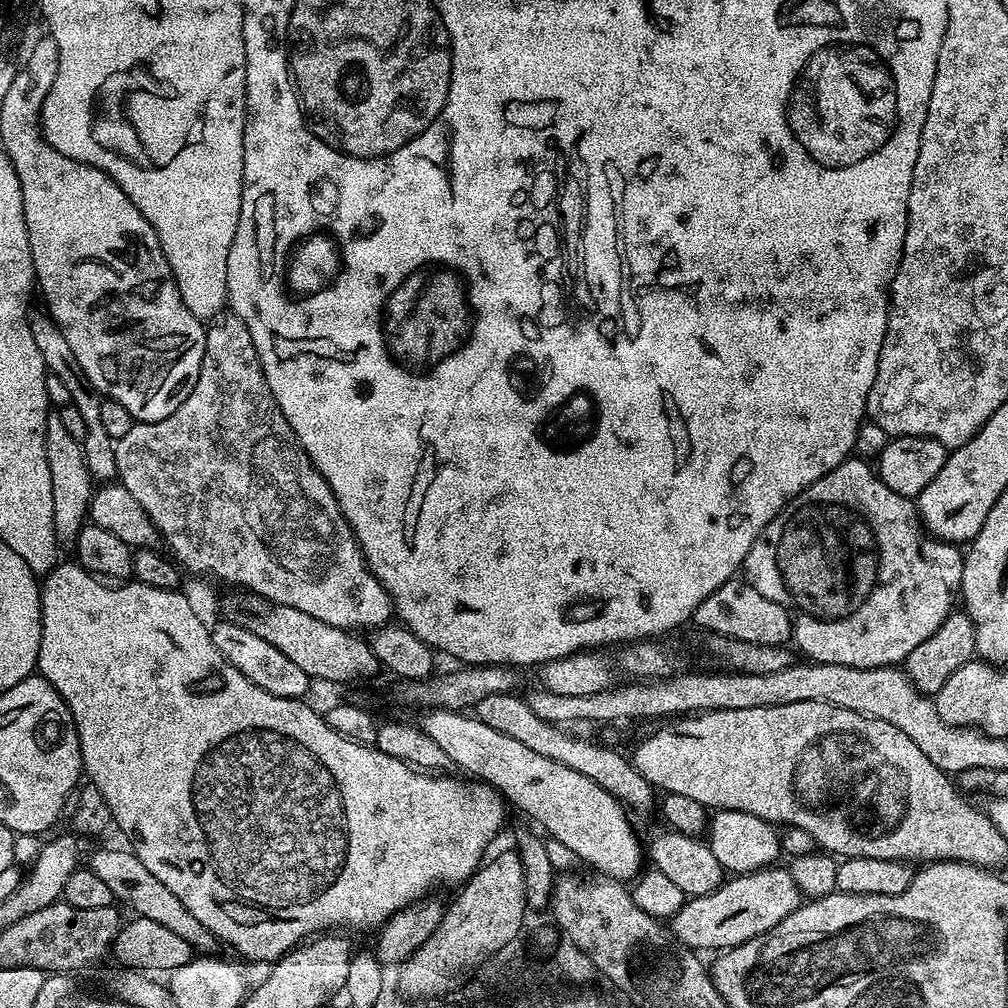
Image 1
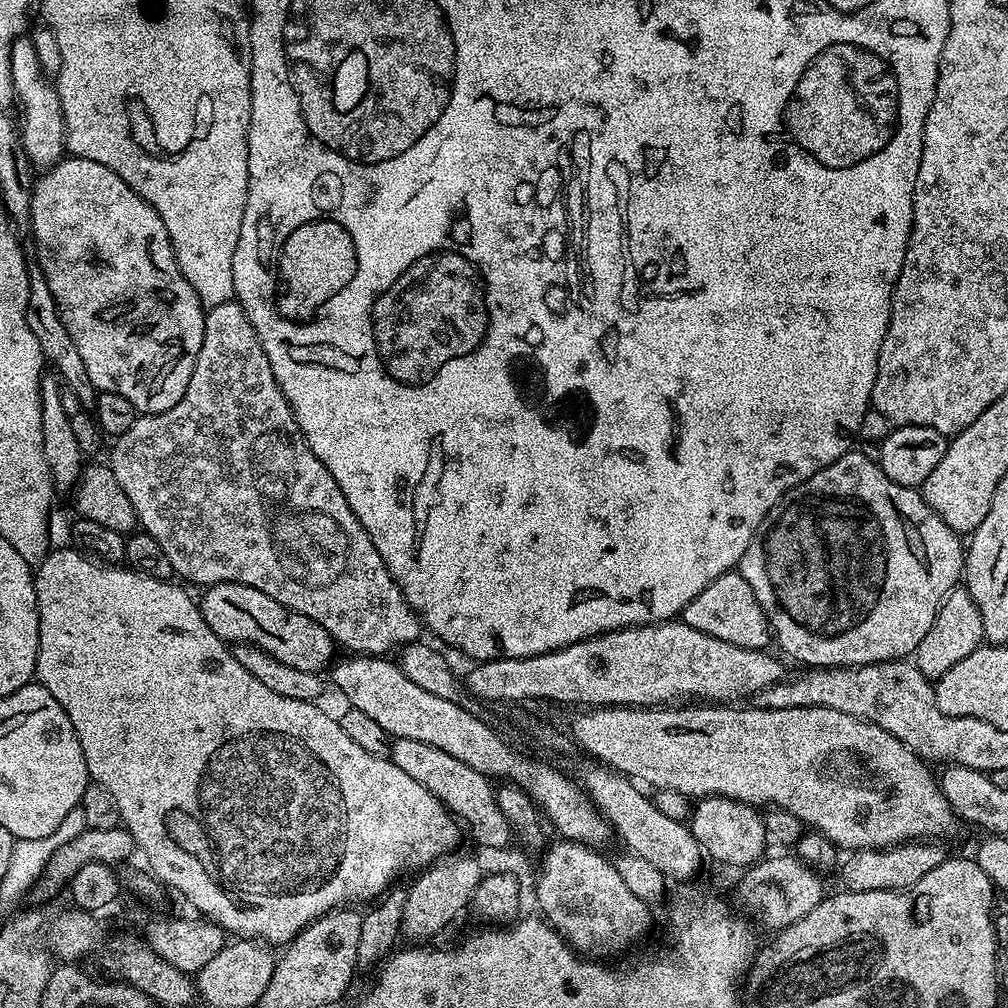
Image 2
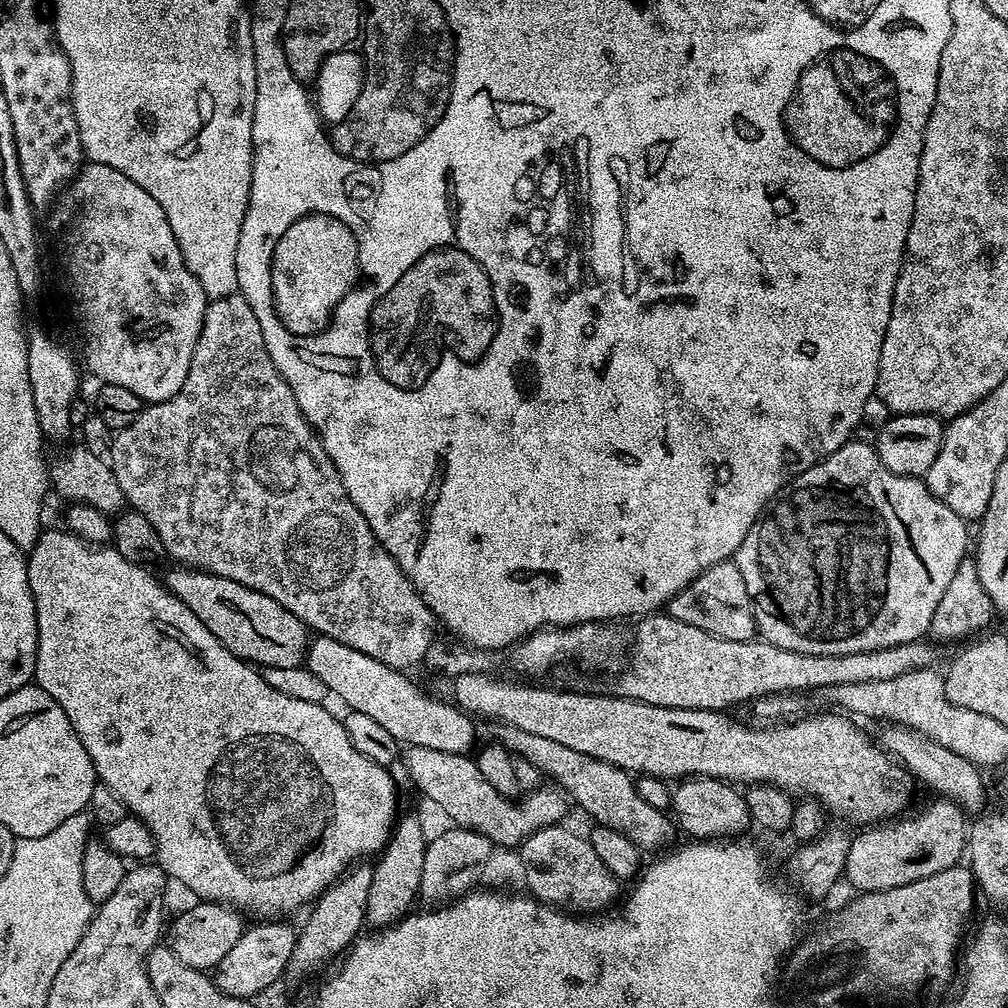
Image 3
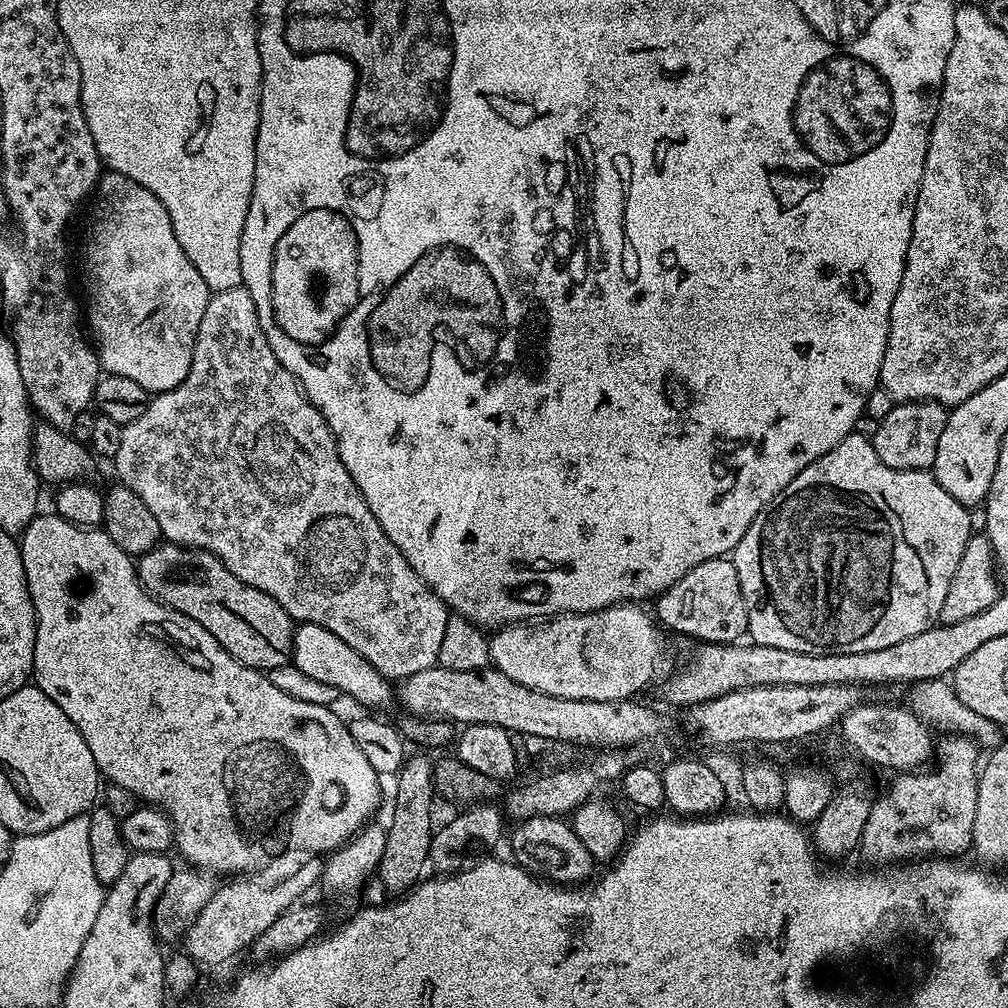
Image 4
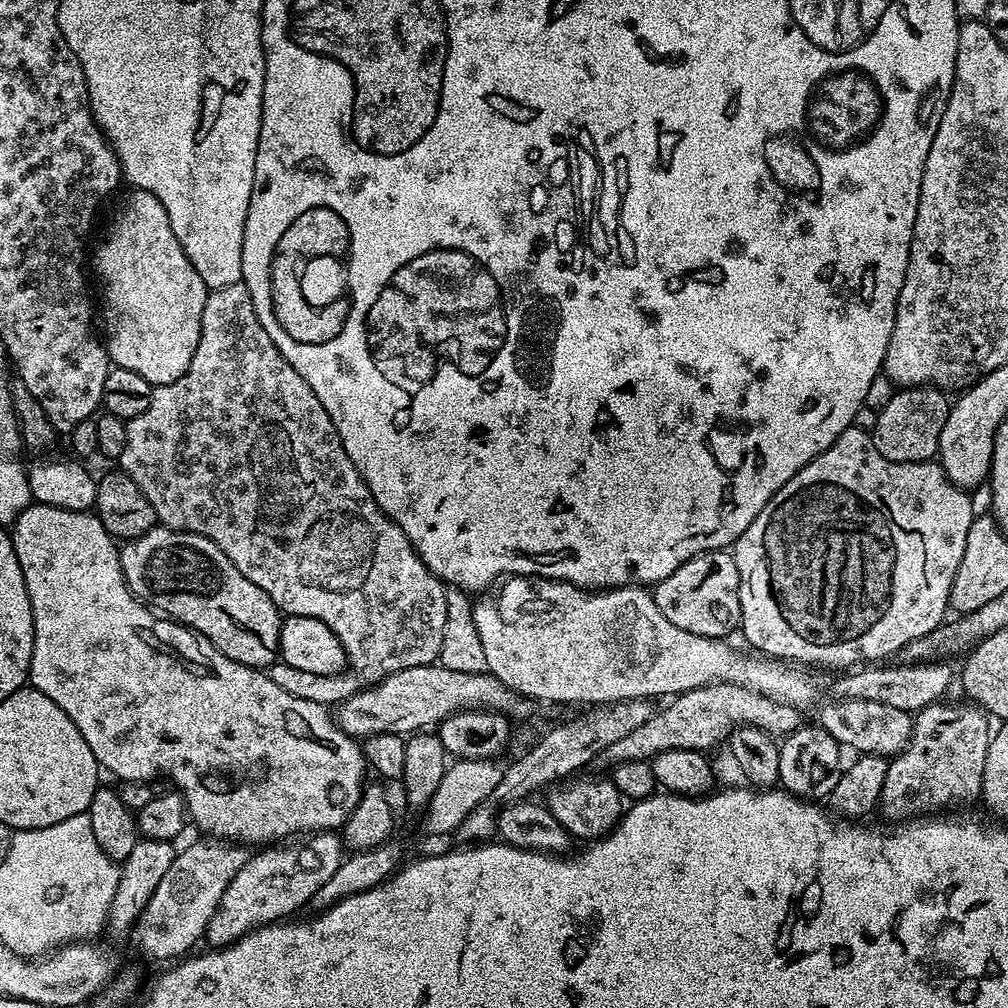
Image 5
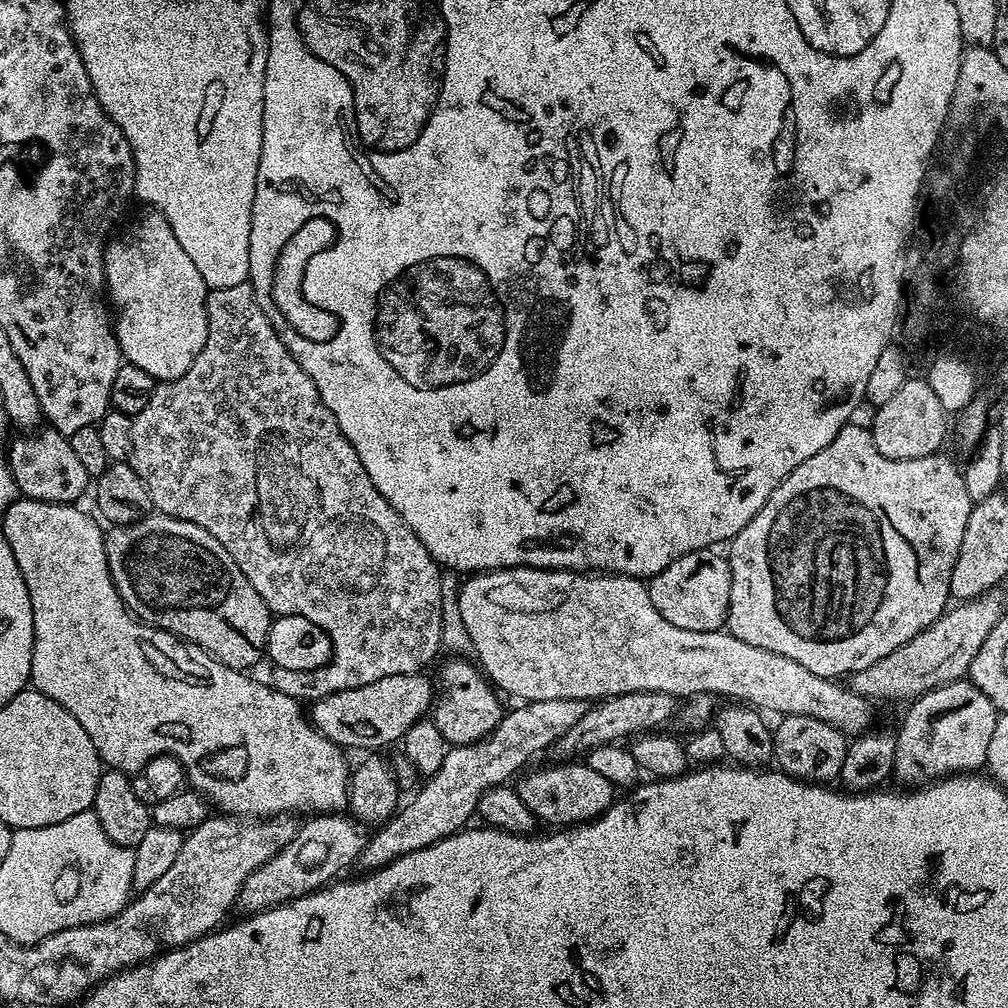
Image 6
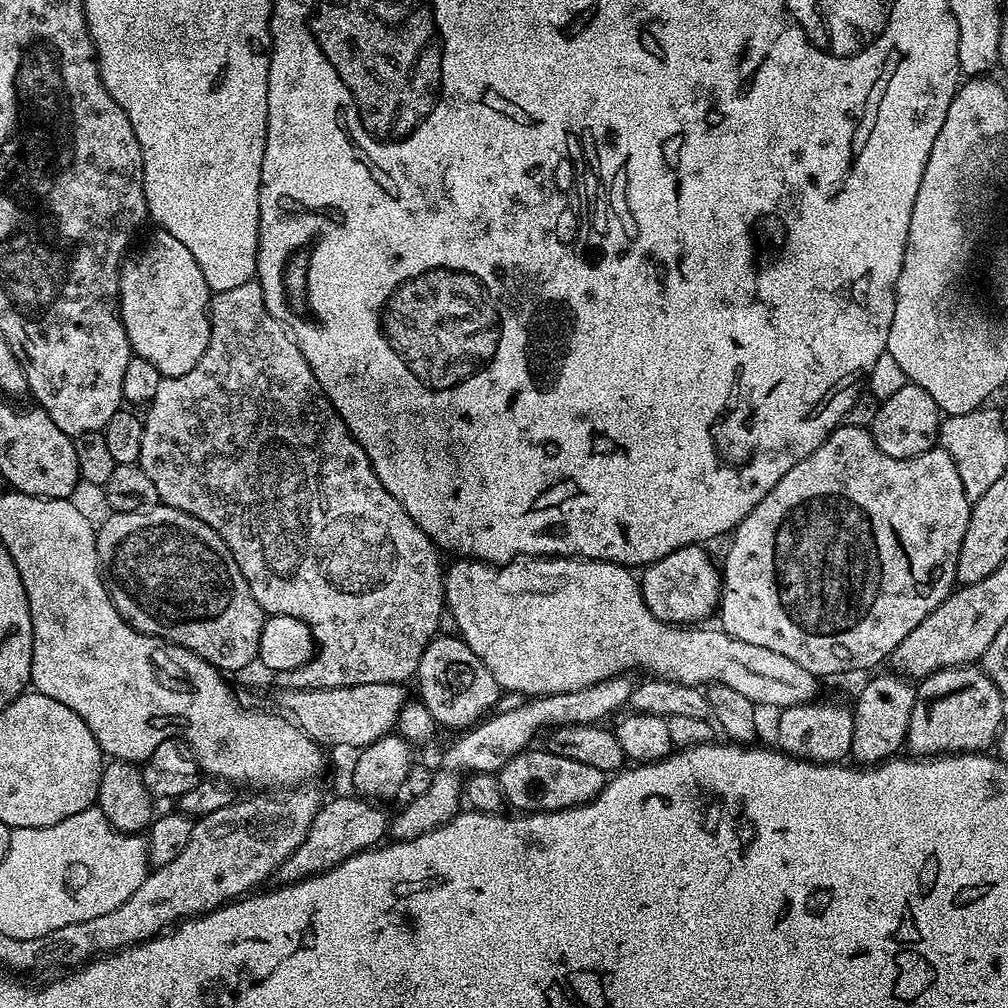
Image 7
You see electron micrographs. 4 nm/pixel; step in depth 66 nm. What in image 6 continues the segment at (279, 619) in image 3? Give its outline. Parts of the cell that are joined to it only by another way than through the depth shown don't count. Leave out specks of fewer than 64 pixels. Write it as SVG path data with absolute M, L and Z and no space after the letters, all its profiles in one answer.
M149 514L132 524L118 524L107 529L104 537L108 572L122 602L140 620L206 650L216 657L222 666L252 670L261 659L265 659L268 650L268 635L274 619L274 613L268 608L247 581L246 575L238 568L234 558L210 534L194 522L182 518Z

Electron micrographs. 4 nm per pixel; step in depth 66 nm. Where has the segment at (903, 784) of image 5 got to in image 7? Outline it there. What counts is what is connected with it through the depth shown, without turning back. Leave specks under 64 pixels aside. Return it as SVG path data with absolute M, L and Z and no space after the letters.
M980 666L942 668L925 676L916 688L914 710L910 710L910 726L906 748L913 757L931 758L958 752L983 752L997 743L1000 725L1005 723L1006 697Z

